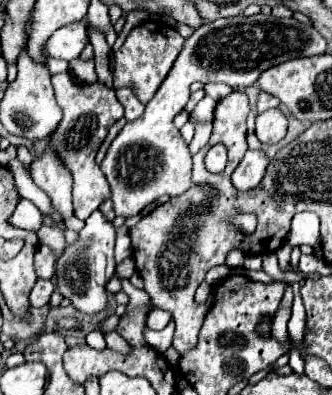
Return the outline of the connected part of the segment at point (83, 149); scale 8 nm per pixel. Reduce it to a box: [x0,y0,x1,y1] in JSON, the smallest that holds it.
[33,74,123,220]

